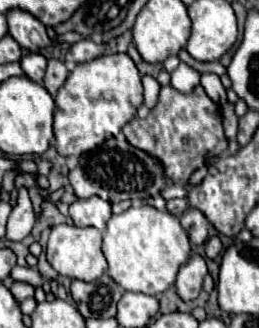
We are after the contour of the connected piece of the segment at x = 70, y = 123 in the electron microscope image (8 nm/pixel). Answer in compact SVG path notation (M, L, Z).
M127 53L101 55L89 63L79 63L55 97L55 139L61 155L79 157L99 143L116 136L130 122L143 101L141 75Z

